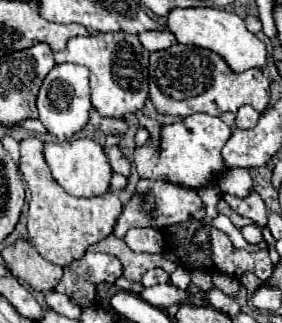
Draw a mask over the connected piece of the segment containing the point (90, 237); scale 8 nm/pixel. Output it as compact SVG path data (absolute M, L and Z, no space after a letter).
M38 137L20 141L20 171L30 189L28 241L46 261L66 267L72 261L80 259L90 245L102 241L112 233L114 223L122 213L120 199L114 193L92 199L68 195L50 175L50 167L44 159L44 143Z

